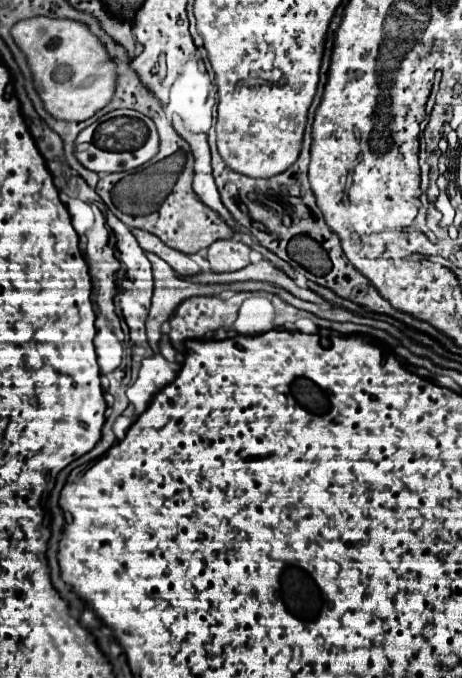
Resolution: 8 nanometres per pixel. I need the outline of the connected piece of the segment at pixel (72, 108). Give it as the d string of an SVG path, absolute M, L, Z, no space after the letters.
M34 17L18 21L10 31L14 43L26 55L34 87L44 103L44 109L60 121L86 121L100 111L116 85L116 65L108 59L104 45L90 29L70 19Z

